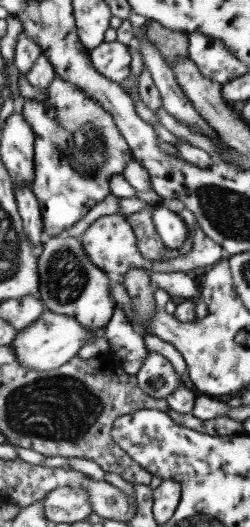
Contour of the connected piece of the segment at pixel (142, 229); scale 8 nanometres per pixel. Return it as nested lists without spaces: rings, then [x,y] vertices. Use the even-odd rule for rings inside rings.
[[[143,208],[125,217],[137,237],[136,245],[142,257],[162,261],[163,257],[160,257],[160,254],[166,246],[164,246],[158,236],[156,226],[152,221],[152,211],[153,208]]]

